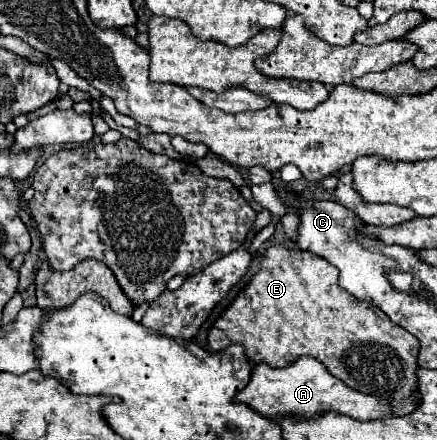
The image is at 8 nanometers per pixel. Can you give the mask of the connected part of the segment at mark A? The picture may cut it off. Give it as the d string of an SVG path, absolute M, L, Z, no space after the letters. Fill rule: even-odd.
M312 357L298 359L296 363L292 363L284 369L268 367L264 363L252 365L250 383L236 395L236 399L240 399L242 403L246 403L248 407L252 407L254 411L258 411L262 417L268 417L268 419L274 419L280 415L290 415L290 413L312 417L322 411L344 413L344 415L350 415L360 421L390 417L390 403L386 399L378 399L374 395L364 395L360 391L346 387L344 383L340 383L340 379L330 375L330 371L324 367L324 363L320 363L318 359L312 359Z

